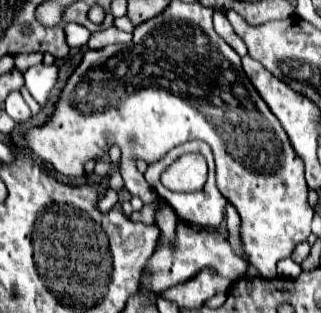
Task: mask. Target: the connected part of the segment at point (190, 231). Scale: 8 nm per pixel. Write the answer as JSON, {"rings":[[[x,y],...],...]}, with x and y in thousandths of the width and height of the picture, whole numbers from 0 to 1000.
{"rings":[[[558,709],[545,773],[495,786],[483,799],[458,850],[458,882],[470,882],[470,901],[439,901],[439,914],[445,920],[470,914],[477,933],[514,933],[551,907],[595,895],[632,856],[657,856],[682,882],[732,898],[766,875],[769,853],[766,837],[726,805],[707,748],[682,735],[626,735],[601,722],[570,722]]]}

